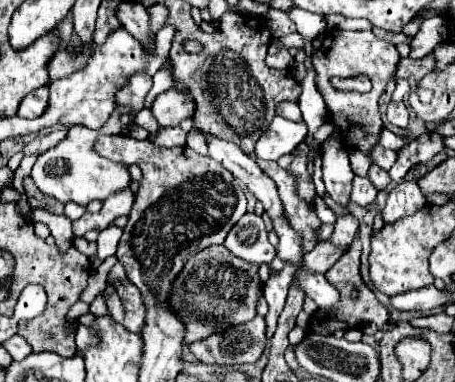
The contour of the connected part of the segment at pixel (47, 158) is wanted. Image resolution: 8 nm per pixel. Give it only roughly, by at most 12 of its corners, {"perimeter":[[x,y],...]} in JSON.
{"perimeter":[[115,109],[98,131],[72,125],[36,159],[42,193],[88,205],[132,183],[128,165],[94,151],[125,129]]}

